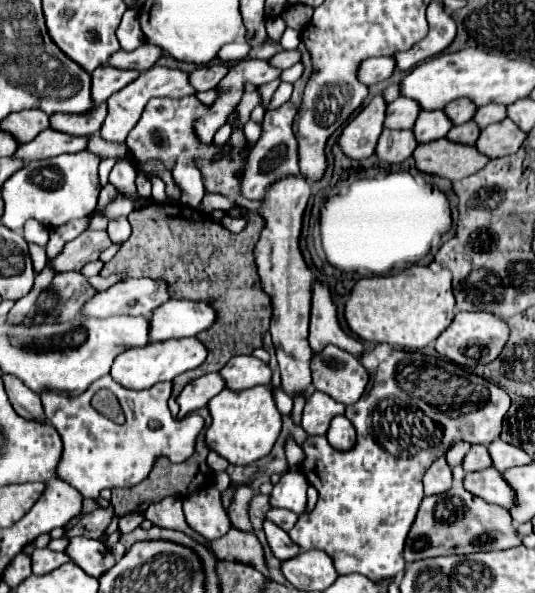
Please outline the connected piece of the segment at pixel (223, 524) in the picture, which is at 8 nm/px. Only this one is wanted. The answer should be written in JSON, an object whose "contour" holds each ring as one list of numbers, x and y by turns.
{"contour":[[214,488,200,490,186,496,182,502,184,502,184,516,188,526,198,534,202,534,204,538,216,540,232,528,218,490]]}

